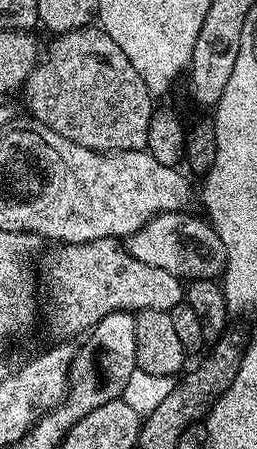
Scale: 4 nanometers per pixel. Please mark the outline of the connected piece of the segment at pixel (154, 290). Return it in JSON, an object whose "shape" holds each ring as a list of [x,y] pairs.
{"shape":[[[109,236],[83,244],[55,247],[46,264],[50,279],[50,328],[58,338],[70,338],[77,332],[89,333],[113,312],[171,312],[183,303],[184,284],[177,276],[156,266],[132,258],[129,247],[121,239]]]}

